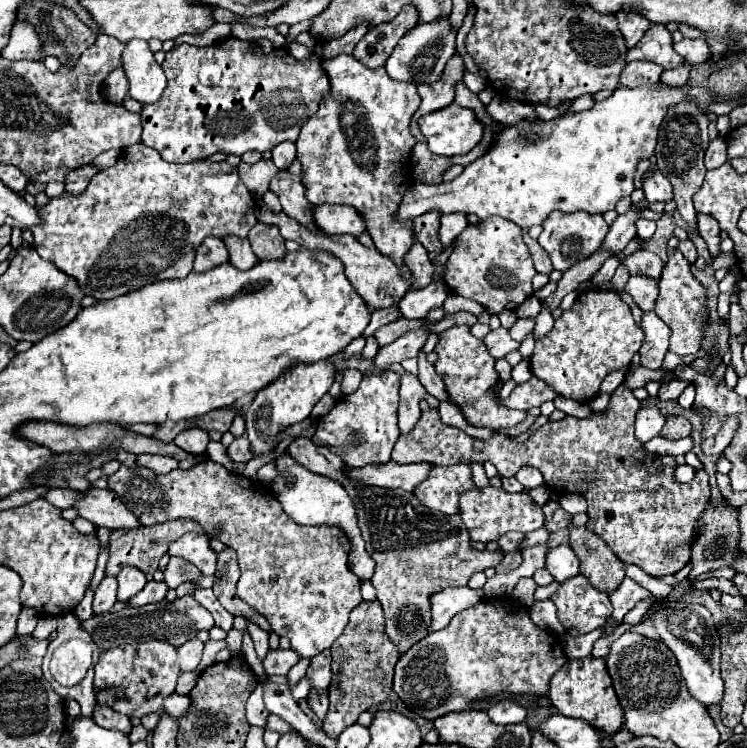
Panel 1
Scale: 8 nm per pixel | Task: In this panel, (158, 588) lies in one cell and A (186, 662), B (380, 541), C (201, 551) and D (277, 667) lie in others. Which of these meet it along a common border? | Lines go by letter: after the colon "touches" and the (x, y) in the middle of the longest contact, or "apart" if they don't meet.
A: apart
B: apart
C: apart
D: apart

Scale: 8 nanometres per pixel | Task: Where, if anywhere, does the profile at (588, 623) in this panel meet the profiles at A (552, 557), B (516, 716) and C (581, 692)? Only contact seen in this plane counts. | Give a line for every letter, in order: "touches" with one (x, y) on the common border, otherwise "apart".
A: touches (569, 577)
B: apart
C: apart

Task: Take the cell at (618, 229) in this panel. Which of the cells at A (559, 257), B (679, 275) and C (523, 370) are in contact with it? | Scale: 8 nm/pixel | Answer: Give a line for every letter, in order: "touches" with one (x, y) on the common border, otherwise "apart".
A: touches (605, 236)
B: apart
C: apart

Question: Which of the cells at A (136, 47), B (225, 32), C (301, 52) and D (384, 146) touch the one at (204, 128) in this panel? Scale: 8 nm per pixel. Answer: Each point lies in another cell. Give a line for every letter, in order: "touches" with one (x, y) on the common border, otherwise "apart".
A: touches (164, 88)
B: touches (204, 46)
C: touches (294, 57)
D: touches (320, 100)

